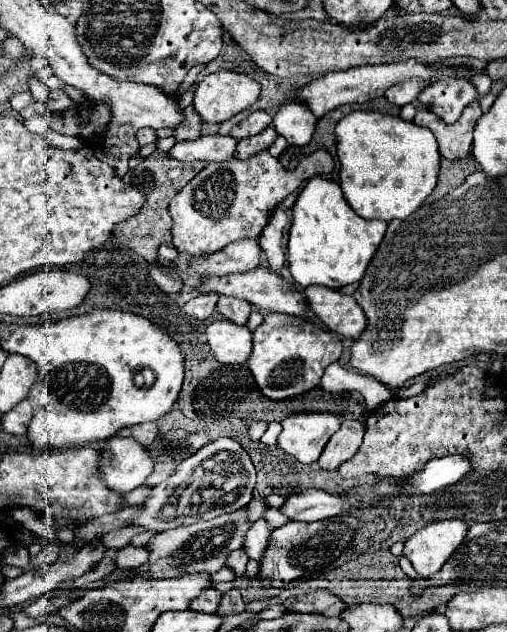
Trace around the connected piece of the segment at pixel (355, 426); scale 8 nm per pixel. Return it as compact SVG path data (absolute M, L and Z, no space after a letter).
M345 419L341 429L329 439L329 443L323 449L323 455L319 457L317 463L329 471L337 469L343 461L351 459L357 453L363 433L365 433L365 425L361 421Z

